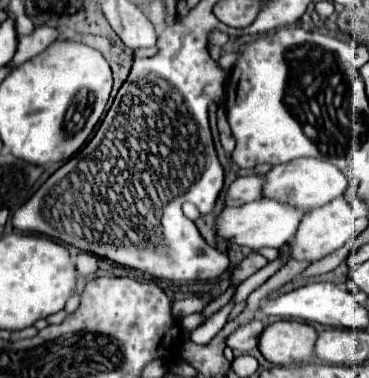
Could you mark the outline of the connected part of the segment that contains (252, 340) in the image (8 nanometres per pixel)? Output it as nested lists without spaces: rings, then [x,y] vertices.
[[[256,318],[254,322],[250,322],[250,324],[238,328],[232,336],[228,336],[226,346],[230,346],[230,348],[236,350],[236,352],[248,354],[248,352],[252,352],[254,348],[258,348],[258,340],[260,340],[262,330],[264,330],[264,324]]]

